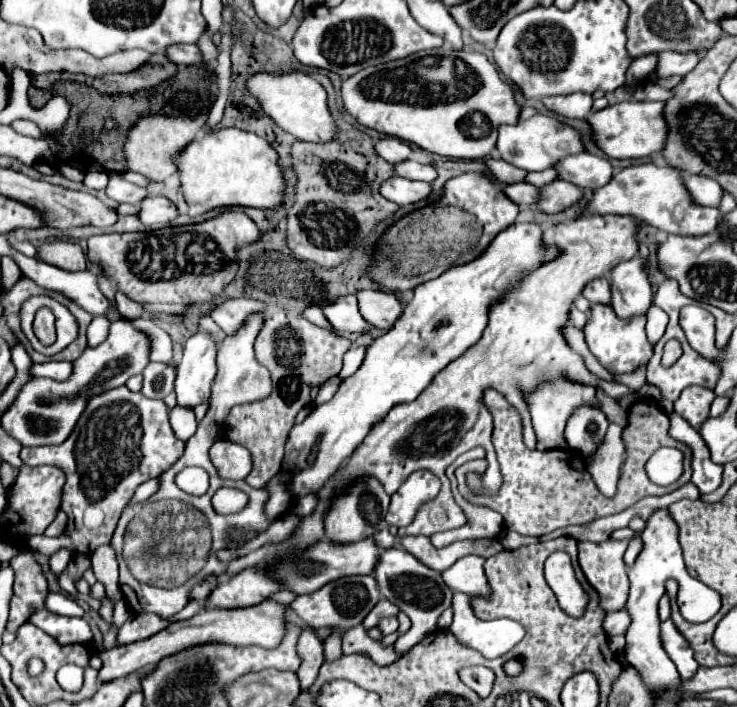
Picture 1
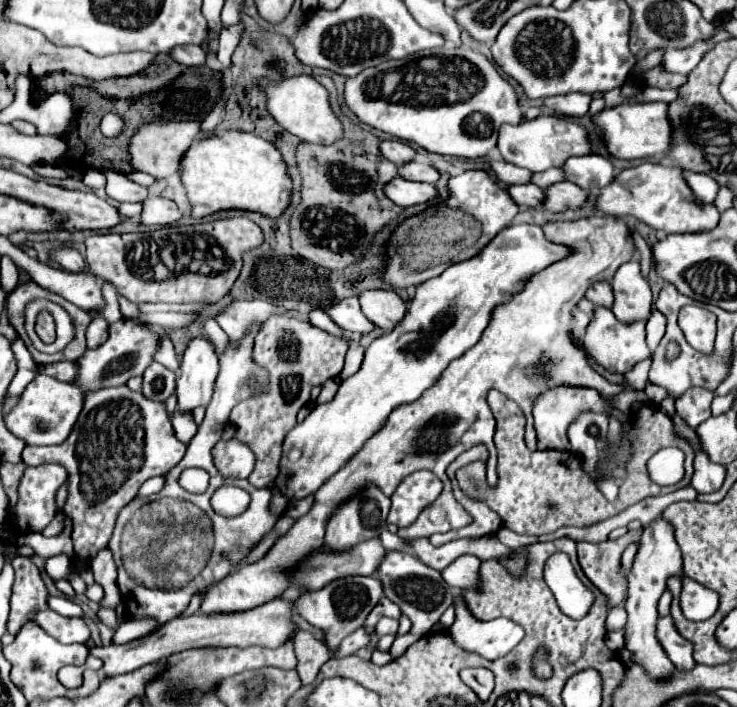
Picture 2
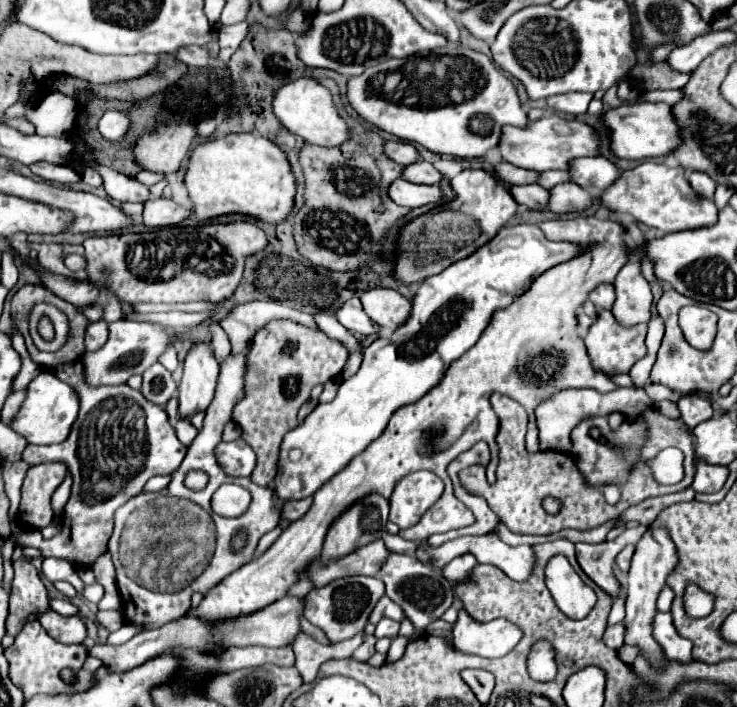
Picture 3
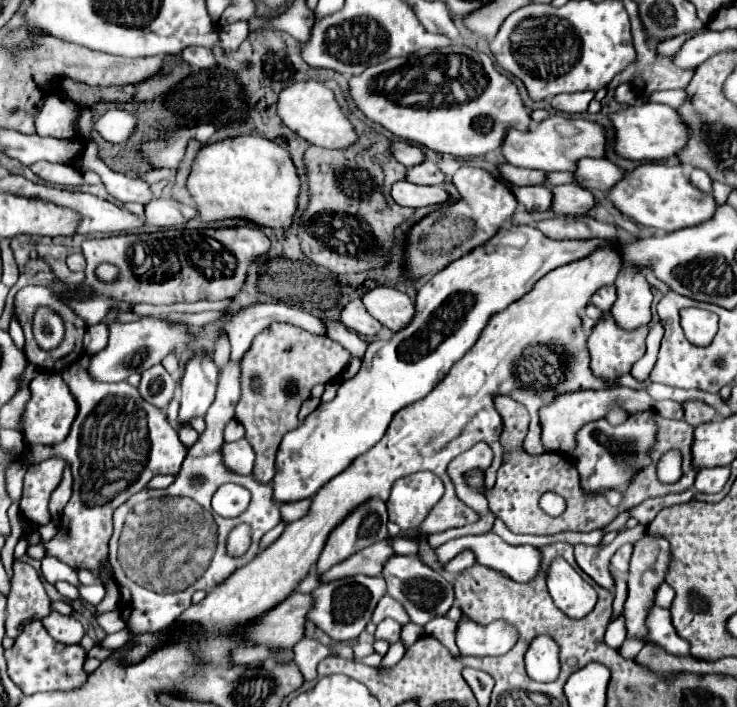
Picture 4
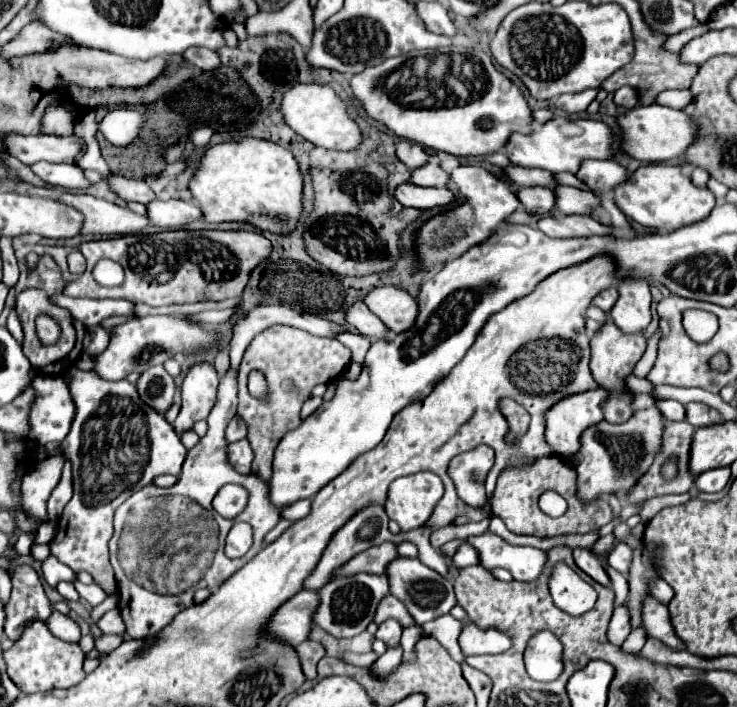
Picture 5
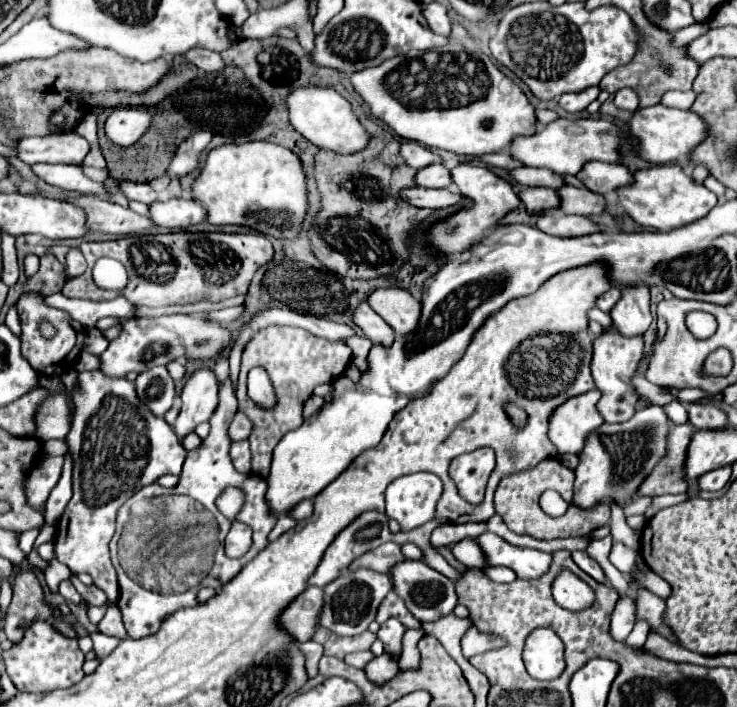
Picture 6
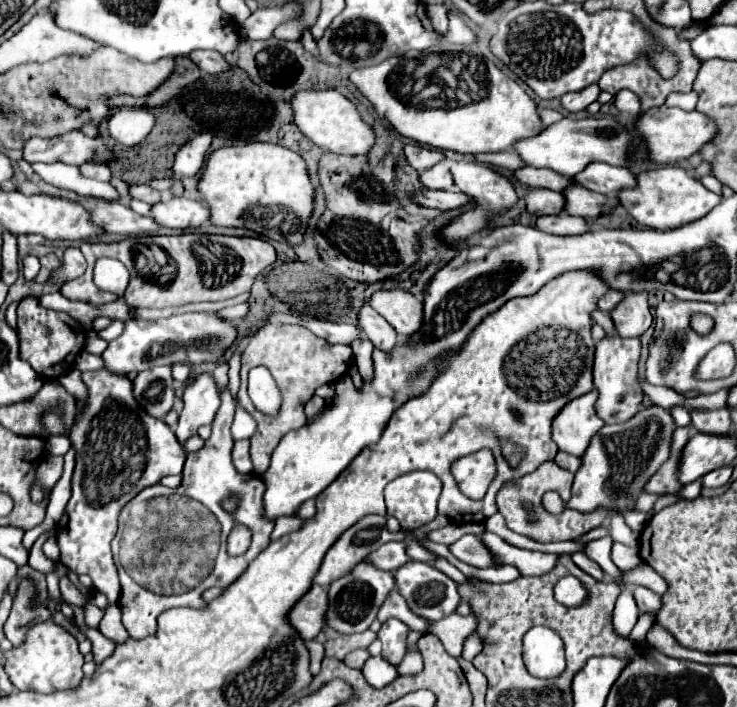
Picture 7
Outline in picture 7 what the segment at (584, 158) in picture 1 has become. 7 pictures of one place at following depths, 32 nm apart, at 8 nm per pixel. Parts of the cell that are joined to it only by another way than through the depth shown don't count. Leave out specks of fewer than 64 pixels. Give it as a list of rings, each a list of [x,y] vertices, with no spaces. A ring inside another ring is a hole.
[[[594,162],[584,172],[576,174],[576,182],[588,190],[612,194],[626,188],[634,188],[636,176],[630,172],[630,168],[616,168],[604,162]]]

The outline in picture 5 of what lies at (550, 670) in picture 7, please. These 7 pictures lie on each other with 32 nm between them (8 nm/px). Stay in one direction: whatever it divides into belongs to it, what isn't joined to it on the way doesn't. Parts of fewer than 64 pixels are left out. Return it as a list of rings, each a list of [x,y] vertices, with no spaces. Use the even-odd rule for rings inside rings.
[[[548,630],[536,632],[524,650],[524,664],[530,678],[540,682],[556,680],[564,670],[560,640]]]

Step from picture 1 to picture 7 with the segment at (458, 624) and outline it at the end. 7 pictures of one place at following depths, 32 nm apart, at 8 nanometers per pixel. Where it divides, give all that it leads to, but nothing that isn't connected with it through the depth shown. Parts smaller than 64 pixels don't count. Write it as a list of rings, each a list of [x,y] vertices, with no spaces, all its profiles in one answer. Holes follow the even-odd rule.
[[[472,634],[472,636],[466,640],[466,644],[464,644],[462,658],[464,658],[466,662],[472,662],[472,658],[480,652],[480,648],[482,648],[482,640],[478,638],[478,634]]]

